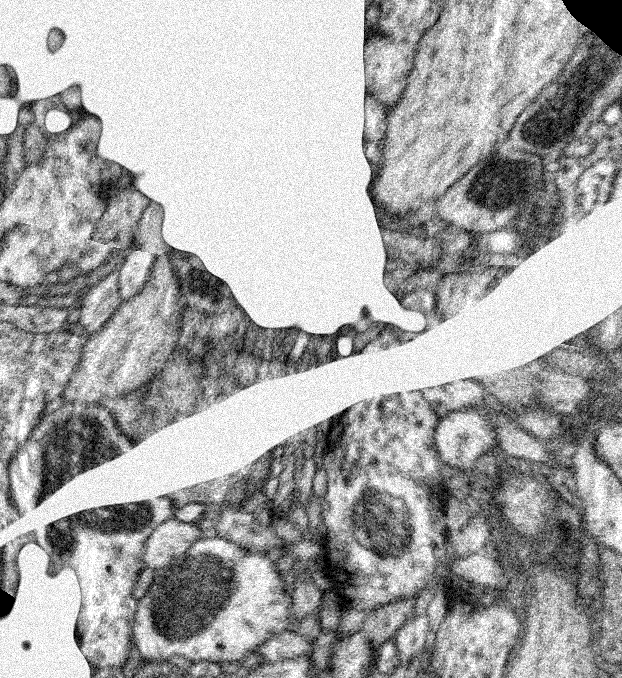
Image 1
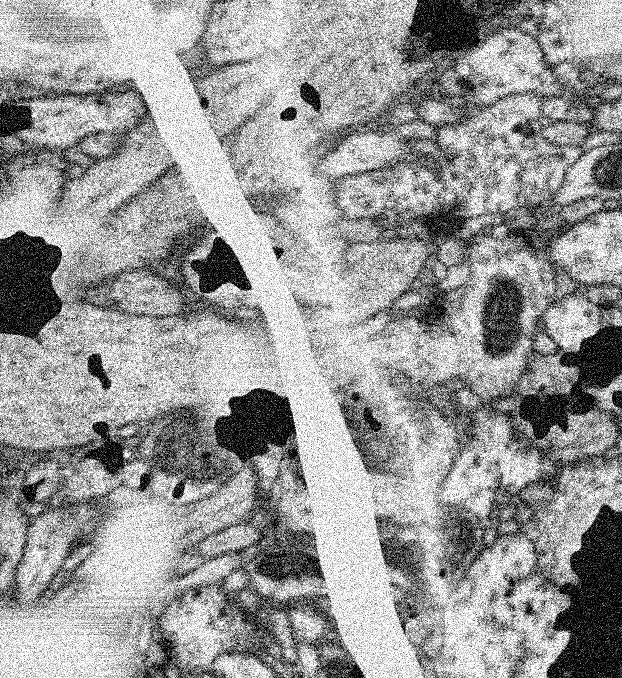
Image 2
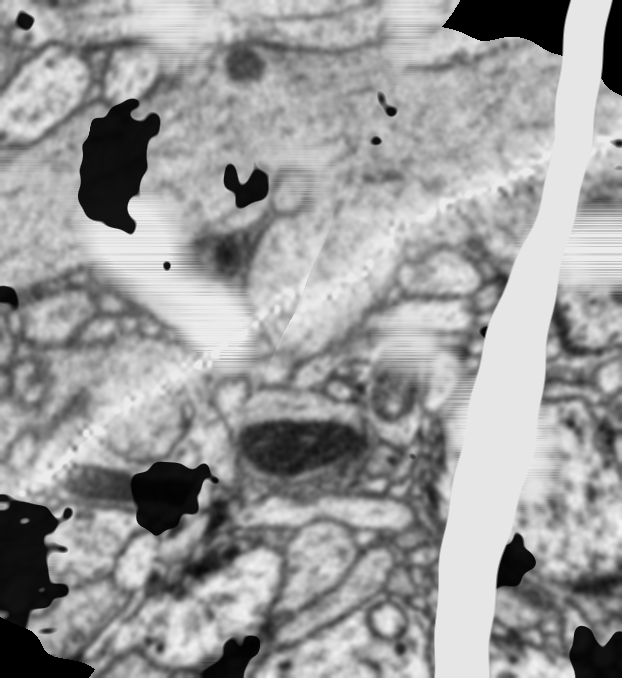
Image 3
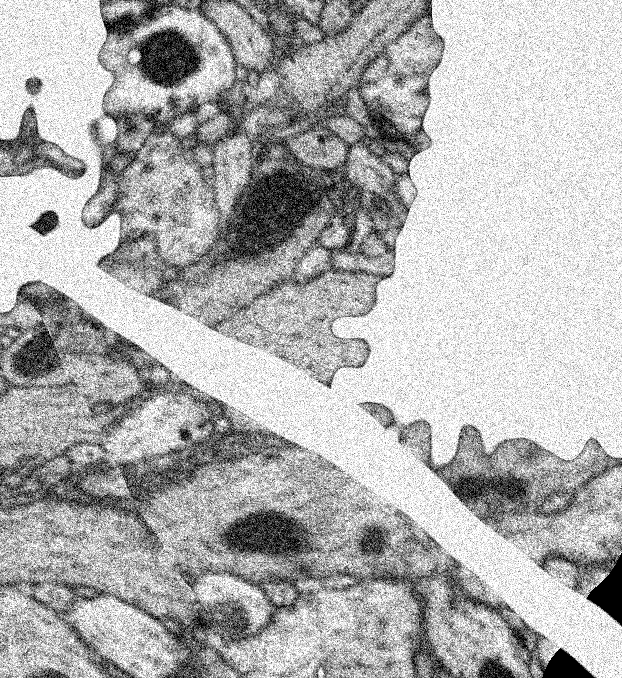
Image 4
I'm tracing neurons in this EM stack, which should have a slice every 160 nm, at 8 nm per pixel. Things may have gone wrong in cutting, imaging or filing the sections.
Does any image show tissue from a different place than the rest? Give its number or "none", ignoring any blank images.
none

